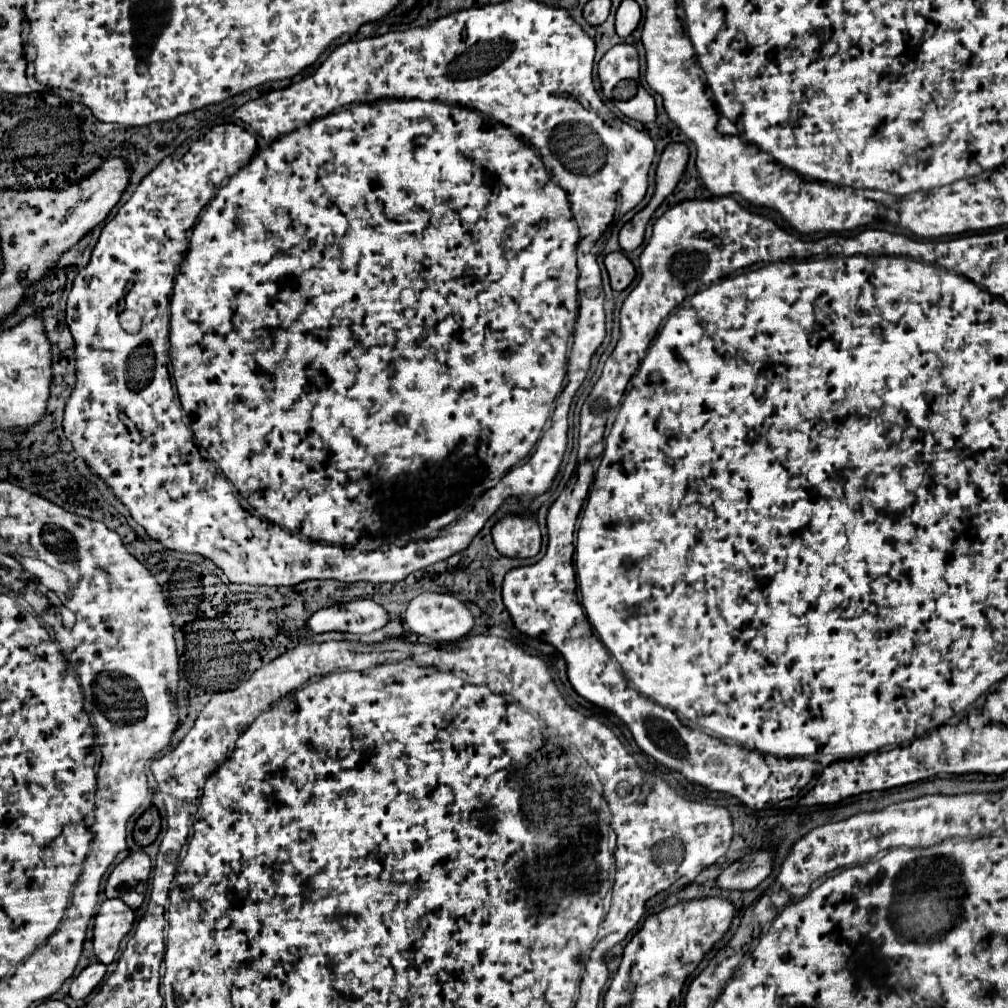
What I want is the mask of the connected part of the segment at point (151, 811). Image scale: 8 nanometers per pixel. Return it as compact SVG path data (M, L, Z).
M152 806L136 820L132 836L138 846L148 846L156 840L158 832L160 832L160 816L158 816L158 810Z

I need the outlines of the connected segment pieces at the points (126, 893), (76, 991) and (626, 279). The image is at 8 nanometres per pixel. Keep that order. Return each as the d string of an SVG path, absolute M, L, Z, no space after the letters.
M132 852L120 864L114 866L106 880L104 894L108 898L124 900L132 910L136 910L142 900L144 892L138 892L138 882L146 882L150 876L150 858L144 852Z
M94 962L94 964L88 964L70 984L70 996L74 1000L82 1000L86 998L104 978L106 974L106 966L102 962Z
M612 252L604 258L608 276L610 276L610 284L614 290L624 290L636 276L636 270L632 266L632 262L622 254L622 252Z

